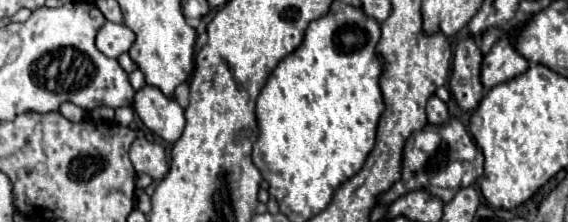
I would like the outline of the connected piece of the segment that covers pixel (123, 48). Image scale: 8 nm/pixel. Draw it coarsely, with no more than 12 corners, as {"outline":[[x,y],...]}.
{"outline":[[107,22],[97,34],[97,48],[119,58],[135,34],[125,24]]}

